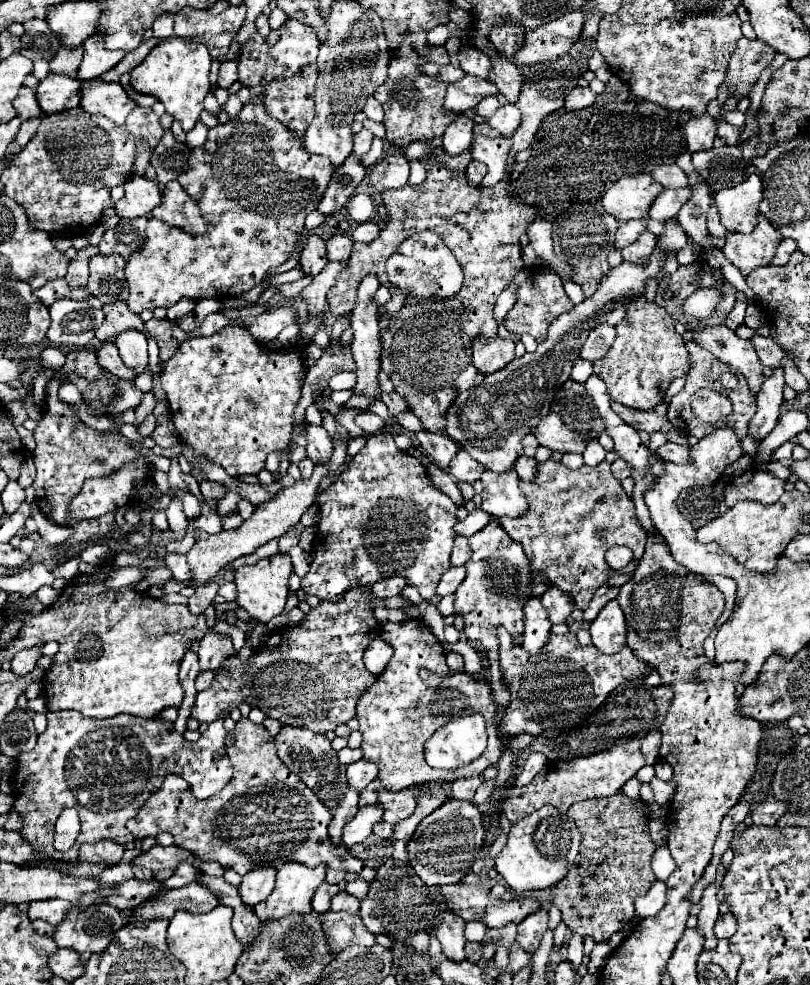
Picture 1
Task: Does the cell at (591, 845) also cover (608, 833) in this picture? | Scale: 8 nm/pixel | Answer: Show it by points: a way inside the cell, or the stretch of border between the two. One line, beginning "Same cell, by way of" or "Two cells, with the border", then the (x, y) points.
Same cell, by way of (601, 842)

